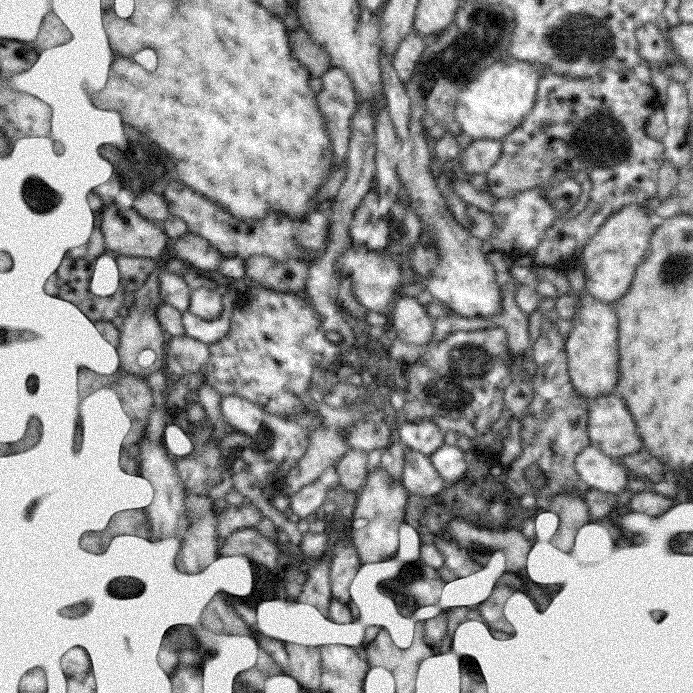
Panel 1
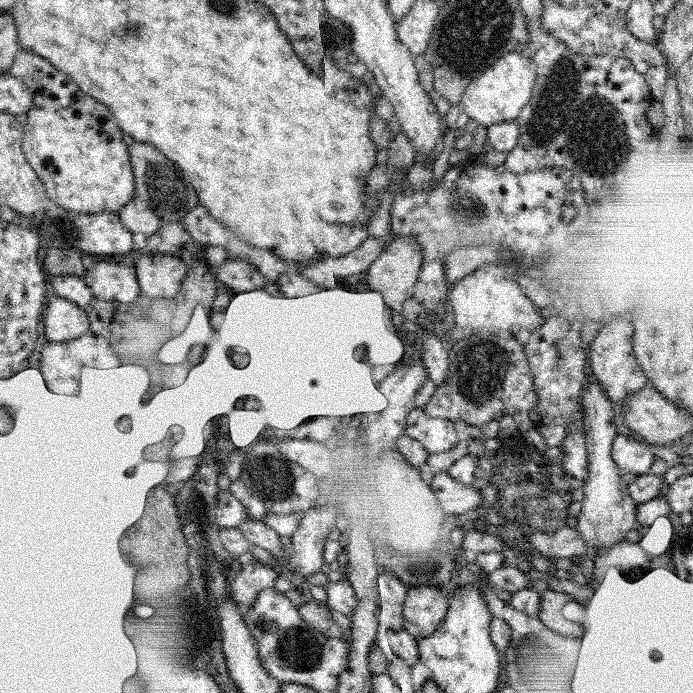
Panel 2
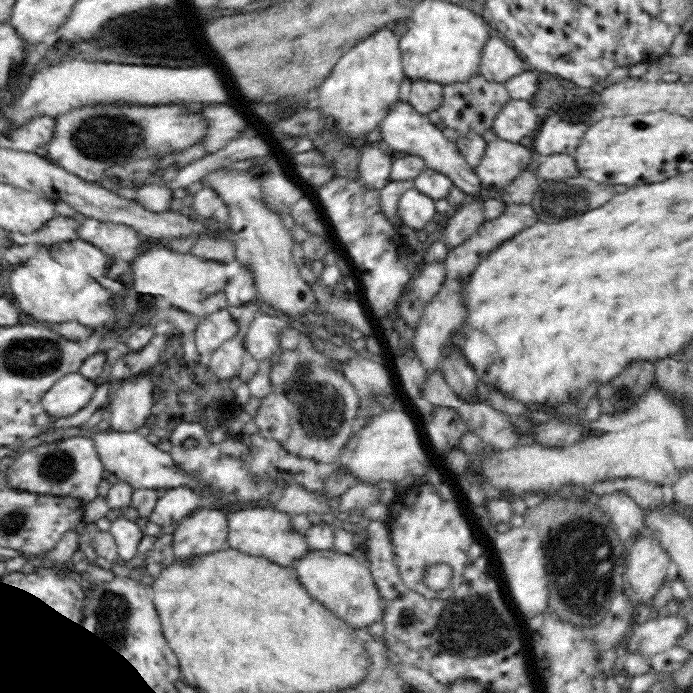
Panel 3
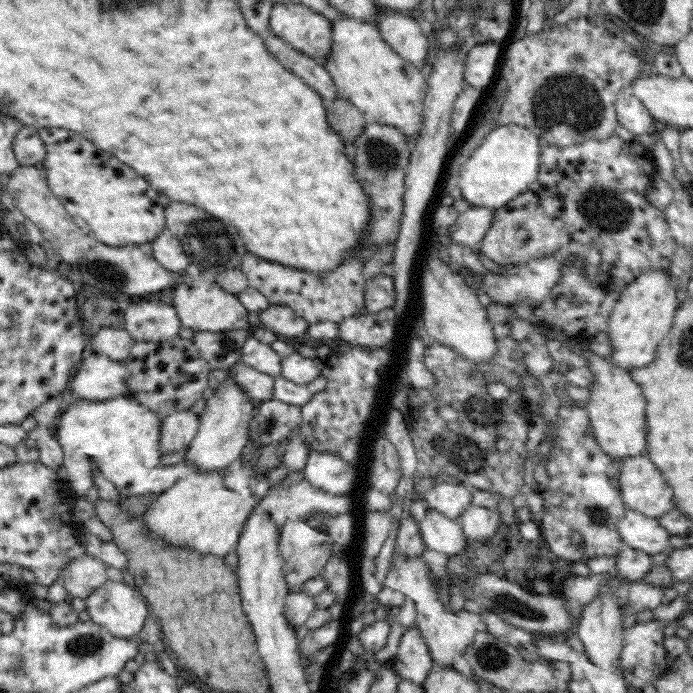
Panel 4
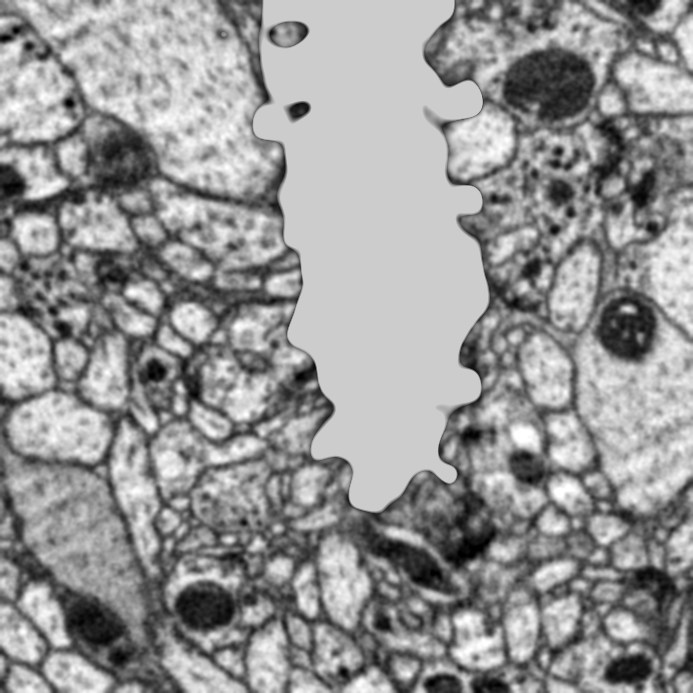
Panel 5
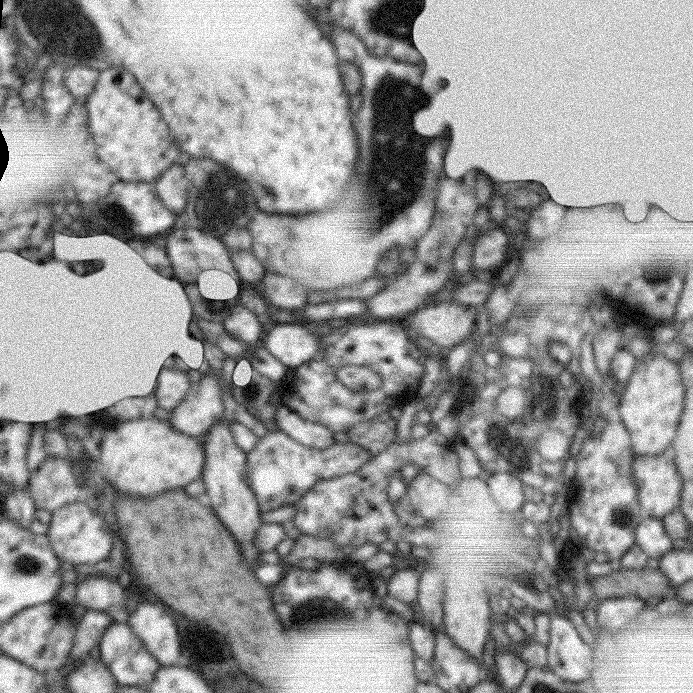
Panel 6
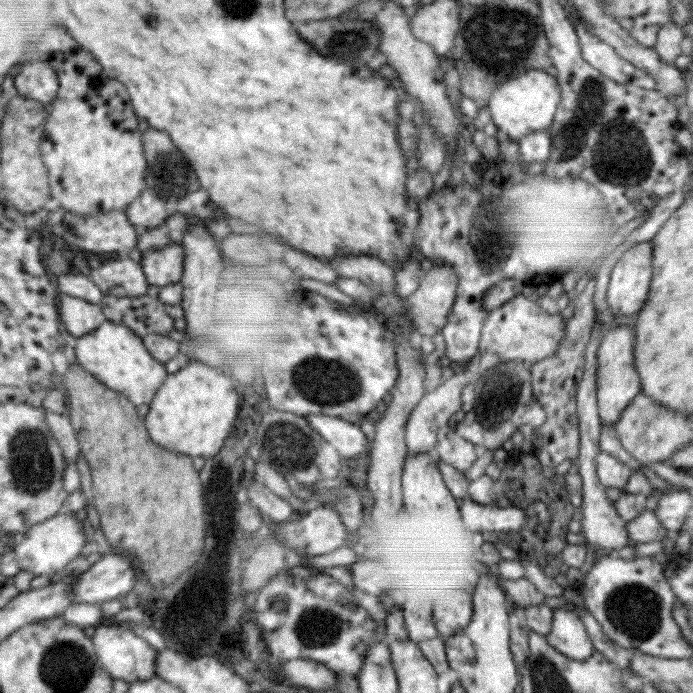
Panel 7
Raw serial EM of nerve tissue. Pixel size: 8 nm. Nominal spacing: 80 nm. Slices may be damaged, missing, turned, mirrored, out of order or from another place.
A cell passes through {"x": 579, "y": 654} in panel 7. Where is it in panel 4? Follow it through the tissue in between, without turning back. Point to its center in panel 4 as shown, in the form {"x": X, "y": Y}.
{"x": 599, "y": 685}

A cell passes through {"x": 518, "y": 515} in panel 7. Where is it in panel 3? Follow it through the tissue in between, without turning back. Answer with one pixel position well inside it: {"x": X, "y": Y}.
{"x": 211, "y": 332}

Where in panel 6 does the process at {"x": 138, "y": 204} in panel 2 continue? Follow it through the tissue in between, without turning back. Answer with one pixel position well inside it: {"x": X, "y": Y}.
{"x": 172, "y": 185}

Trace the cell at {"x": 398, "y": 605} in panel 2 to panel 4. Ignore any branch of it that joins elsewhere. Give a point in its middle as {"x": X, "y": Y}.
{"x": 413, "y": 662}

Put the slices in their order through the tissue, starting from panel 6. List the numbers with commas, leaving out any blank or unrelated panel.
6, 5, 4, 1, 3, 2, 7

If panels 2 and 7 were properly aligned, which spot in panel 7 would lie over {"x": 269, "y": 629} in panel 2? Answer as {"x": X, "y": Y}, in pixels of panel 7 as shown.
{"x": 280, "y": 608}

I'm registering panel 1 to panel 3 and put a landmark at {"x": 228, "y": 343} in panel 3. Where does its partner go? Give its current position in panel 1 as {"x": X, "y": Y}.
{"x": 435, "y": 465}

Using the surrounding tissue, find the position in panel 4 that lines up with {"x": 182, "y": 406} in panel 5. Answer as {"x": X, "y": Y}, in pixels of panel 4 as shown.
{"x": 293, "y": 454}

